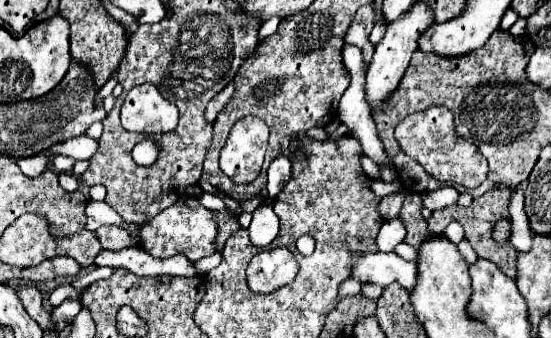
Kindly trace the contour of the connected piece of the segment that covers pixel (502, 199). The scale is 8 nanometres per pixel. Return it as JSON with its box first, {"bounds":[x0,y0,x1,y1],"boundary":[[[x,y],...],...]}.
{"bounds":[427,188,517,278],"boundary":[[[503,188],[503,190],[489,190],[487,194],[483,194],[481,198],[475,198],[471,202],[471,206],[467,208],[461,208],[461,206],[447,206],[445,210],[435,210],[431,214],[431,218],[427,220],[427,236],[433,238],[433,236],[443,236],[445,228],[455,220],[459,222],[463,228],[465,228],[465,238],[471,242],[471,246],[475,248],[477,256],[479,258],[485,258],[485,260],[491,260],[499,266],[499,270],[503,274],[507,274],[509,278],[517,278],[517,250],[513,250],[513,246],[505,244],[497,244],[493,240],[493,226],[501,220],[501,218],[509,218],[509,198],[511,198],[513,190],[511,188]]]}

